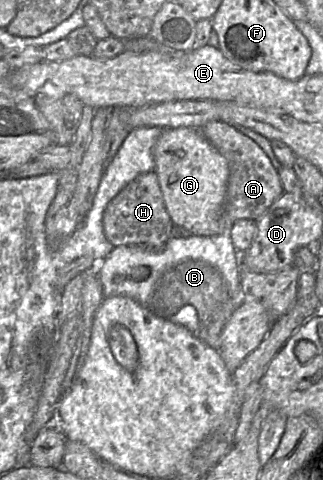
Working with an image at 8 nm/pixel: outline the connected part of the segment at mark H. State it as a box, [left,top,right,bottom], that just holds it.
[103,171,175,251]

